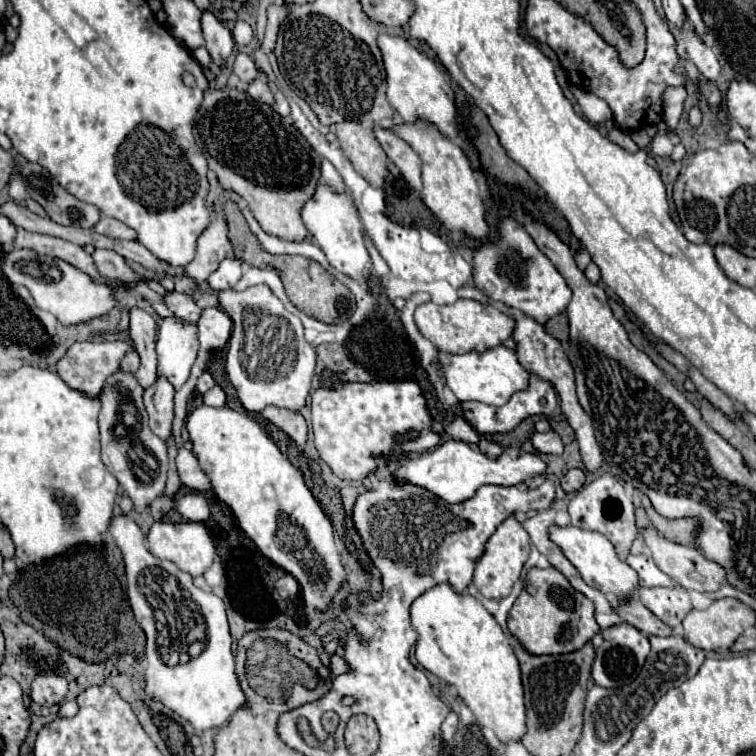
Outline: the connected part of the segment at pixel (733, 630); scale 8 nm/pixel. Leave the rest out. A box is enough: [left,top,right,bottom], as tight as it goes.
[683,598,753,650]

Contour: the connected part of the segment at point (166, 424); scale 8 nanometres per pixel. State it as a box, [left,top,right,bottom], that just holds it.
[143,376,173,440]

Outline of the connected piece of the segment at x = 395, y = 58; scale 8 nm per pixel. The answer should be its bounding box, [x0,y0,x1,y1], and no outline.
[377,32,459,136]

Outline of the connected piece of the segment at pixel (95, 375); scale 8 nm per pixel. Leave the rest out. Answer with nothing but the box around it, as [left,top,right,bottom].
[57,340,133,398]

